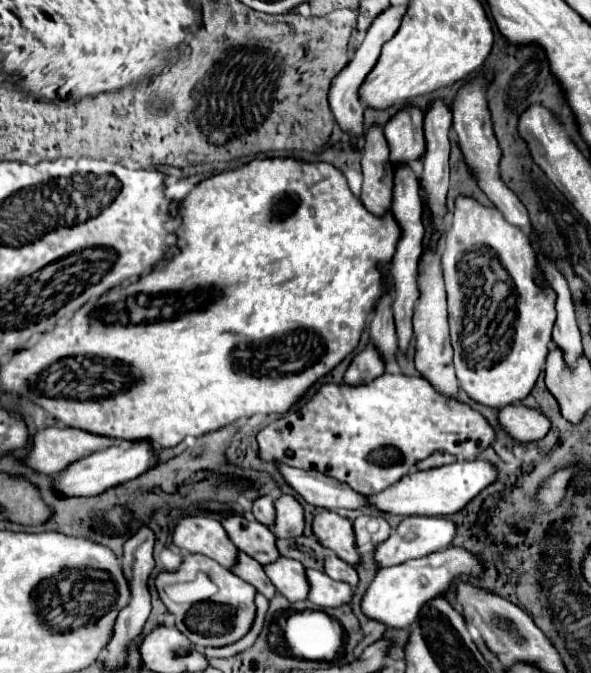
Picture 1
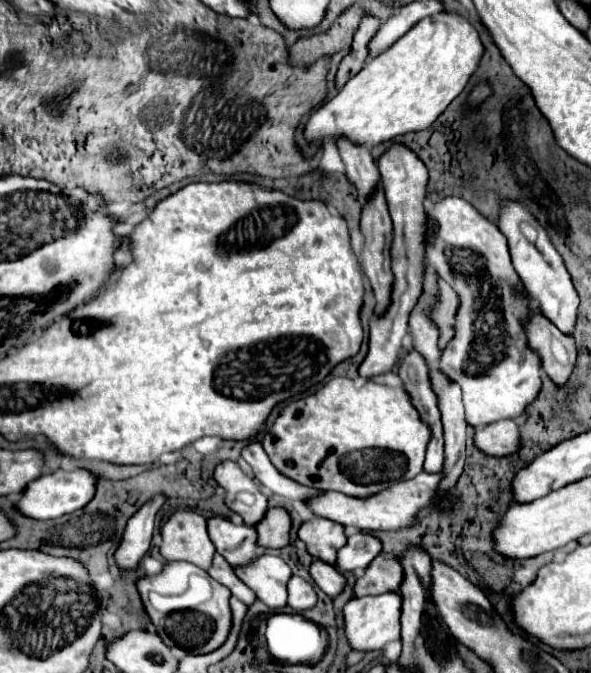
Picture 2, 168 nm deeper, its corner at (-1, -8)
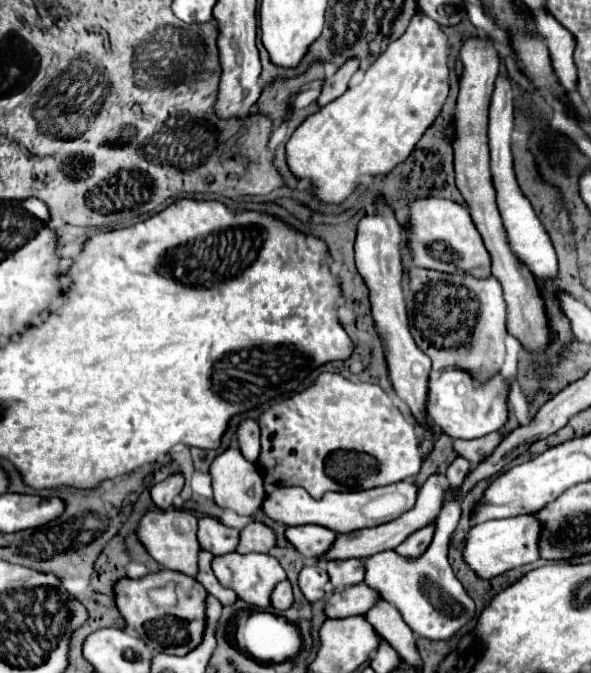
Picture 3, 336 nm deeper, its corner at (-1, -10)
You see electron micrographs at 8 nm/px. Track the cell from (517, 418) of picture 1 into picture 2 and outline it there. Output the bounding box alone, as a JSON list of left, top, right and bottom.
[474,420,520,456]

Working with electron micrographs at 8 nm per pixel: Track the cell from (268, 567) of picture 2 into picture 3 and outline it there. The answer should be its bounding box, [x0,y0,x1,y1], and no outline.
[212,552,286,608]

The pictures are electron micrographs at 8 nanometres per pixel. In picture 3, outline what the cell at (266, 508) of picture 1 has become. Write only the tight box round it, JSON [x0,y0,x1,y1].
[210,448,266,518]

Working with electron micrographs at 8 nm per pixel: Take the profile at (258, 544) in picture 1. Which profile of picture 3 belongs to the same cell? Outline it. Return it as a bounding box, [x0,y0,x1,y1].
[198,516,240,556]

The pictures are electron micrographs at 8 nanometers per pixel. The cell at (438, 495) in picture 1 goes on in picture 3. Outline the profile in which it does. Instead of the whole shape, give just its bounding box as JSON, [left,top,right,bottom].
[262,482,418,534]

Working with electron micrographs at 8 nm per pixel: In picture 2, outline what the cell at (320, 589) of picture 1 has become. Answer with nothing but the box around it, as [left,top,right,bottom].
[288,576,316,612]

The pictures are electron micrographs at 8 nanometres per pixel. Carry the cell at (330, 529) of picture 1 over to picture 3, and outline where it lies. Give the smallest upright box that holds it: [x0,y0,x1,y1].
[286,524,336,560]

